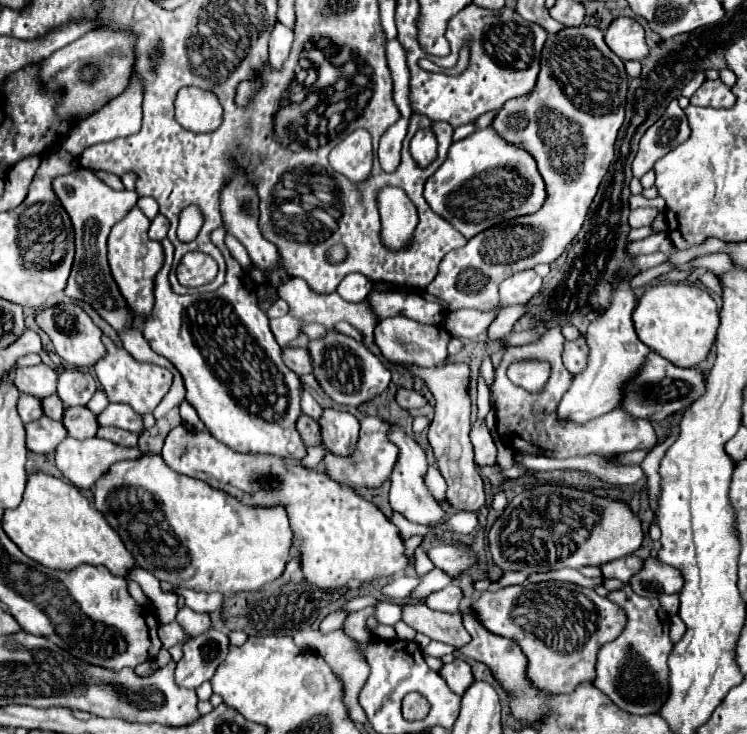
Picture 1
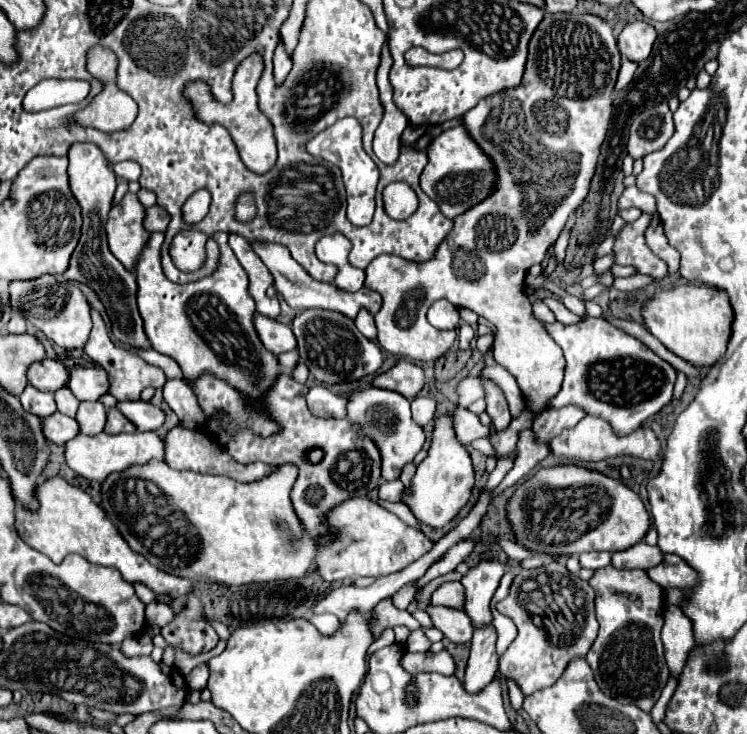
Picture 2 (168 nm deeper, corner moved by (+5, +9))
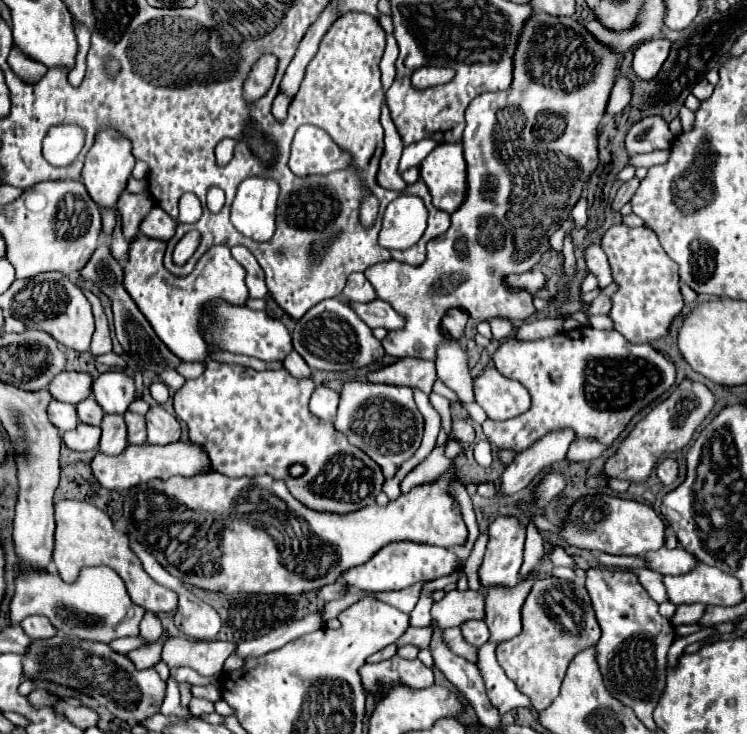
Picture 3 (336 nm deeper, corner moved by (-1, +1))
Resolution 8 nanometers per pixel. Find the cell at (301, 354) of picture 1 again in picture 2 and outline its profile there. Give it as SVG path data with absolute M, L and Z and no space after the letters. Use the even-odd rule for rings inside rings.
M255 313L253 325L255 325L255 331L257 331L263 347L269 349L273 355L293 351L297 347L291 327L279 323L277 319L265 319L265 315Z

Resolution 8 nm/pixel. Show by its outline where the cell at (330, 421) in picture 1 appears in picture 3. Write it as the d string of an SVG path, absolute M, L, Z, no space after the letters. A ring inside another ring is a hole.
M319 385L309 401L309 409L313 415L317 415L323 421L333 421L335 413L337 413L337 405L339 405L339 393L335 393L333 389Z

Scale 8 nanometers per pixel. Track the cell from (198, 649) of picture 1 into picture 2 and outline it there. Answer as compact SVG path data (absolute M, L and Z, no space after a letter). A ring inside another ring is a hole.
M195 593L187 595L187 607L161 629L161 635L171 647L181 647L191 655L209 651L219 641L213 625L205 619L203 605Z

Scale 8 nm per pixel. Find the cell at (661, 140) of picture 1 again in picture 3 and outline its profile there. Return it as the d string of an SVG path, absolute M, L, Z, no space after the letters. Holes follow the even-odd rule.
M653 115L645 117L639 123L635 123L625 139L629 157L639 155L639 153L651 153L659 149L669 149L673 143L673 133L669 131L669 125L663 117Z

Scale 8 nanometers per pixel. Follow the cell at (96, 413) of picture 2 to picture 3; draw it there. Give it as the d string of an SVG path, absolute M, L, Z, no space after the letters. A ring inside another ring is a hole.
M105 415L101 421L99 451L105 455L119 455L127 447L127 427L121 415Z

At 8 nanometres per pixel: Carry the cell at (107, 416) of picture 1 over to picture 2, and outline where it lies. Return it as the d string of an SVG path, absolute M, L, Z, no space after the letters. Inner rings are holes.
M123 401L117 405L117 409L131 421L139 431L155 431L163 427L165 413L159 405L153 405L149 401Z

